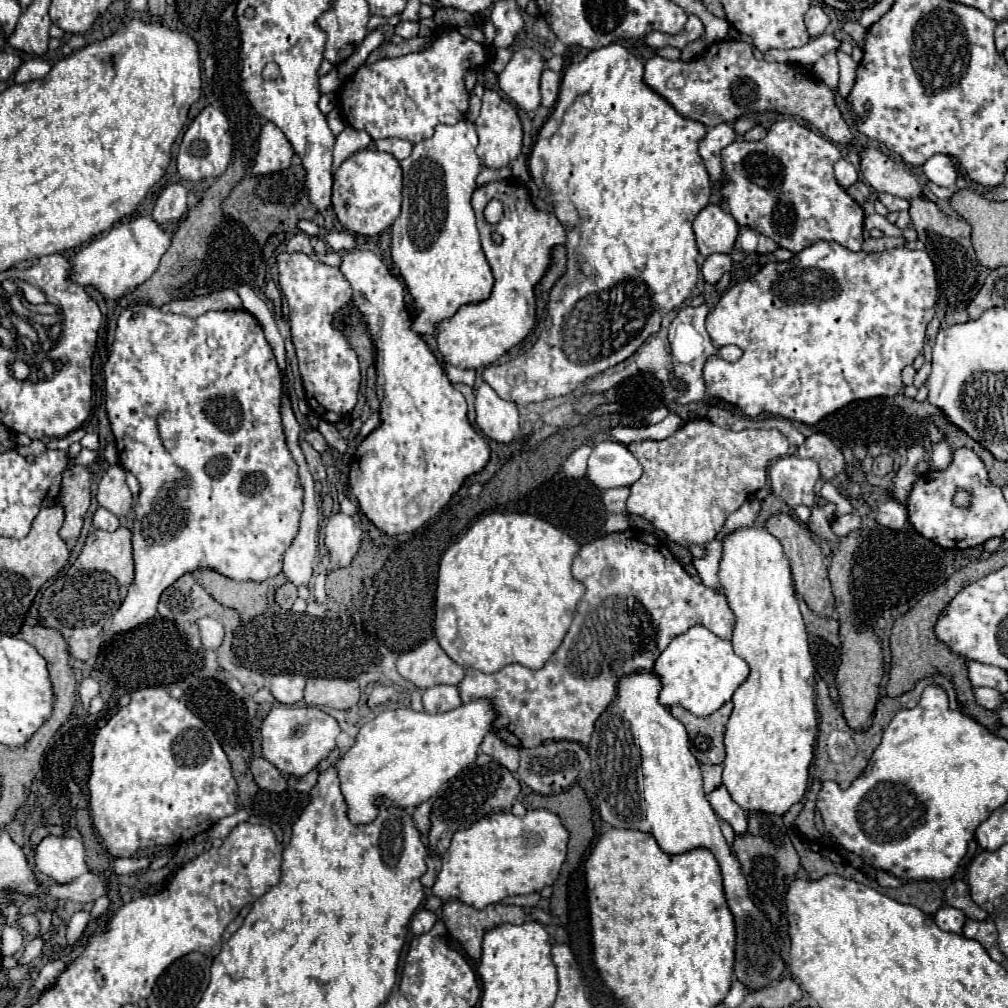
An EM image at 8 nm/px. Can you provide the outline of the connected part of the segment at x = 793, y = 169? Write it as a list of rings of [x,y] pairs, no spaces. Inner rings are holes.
[[[795,119],[773,123],[767,137],[761,141],[751,143],[745,139],[735,139],[721,151],[725,177],[729,179],[729,185],[725,185],[721,191],[727,197],[727,209],[739,225],[747,225],[753,231],[771,237],[775,243],[779,243],[779,247],[793,253],[799,253],[817,241],[835,241],[851,251],[861,251],[865,213],[833,177],[833,163],[839,157],[841,153],[837,145]]]

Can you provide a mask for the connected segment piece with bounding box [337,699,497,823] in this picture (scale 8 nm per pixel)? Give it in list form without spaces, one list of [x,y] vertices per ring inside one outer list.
[[[475,699],[453,711],[433,715],[425,711],[417,713],[413,709],[383,711],[373,721],[365,723],[357,735],[355,745],[337,763],[341,791],[349,809],[349,819],[353,823],[371,823],[377,817],[377,807],[373,805],[375,797],[385,797],[389,805],[401,807],[417,807],[419,803],[433,797],[449,779],[457,777],[467,765],[477,759],[477,751],[481,747],[483,737],[491,731],[493,719],[497,719],[497,713],[493,711],[491,699]]]

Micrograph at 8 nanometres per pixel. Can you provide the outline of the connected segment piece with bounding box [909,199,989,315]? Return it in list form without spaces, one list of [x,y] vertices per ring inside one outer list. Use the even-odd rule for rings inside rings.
[[[913,199],[909,207],[909,215],[913,221],[913,227],[919,233],[919,239],[925,243],[925,249],[929,257],[937,263],[937,287],[939,287],[939,315],[949,315],[953,311],[963,311],[969,307],[977,291],[983,287],[983,281],[989,273],[987,267],[979,265],[979,259],[975,255],[975,249],[971,245],[971,227],[963,219],[953,219],[947,213],[943,213],[937,203],[931,199]]]

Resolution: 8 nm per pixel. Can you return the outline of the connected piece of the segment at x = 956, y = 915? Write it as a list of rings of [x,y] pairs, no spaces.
[[[941,907],[935,913],[933,919],[935,919],[937,927],[943,929],[943,931],[951,931],[951,933],[957,933],[957,935],[963,933],[965,915],[963,915],[963,911],[957,911],[955,907]]]

